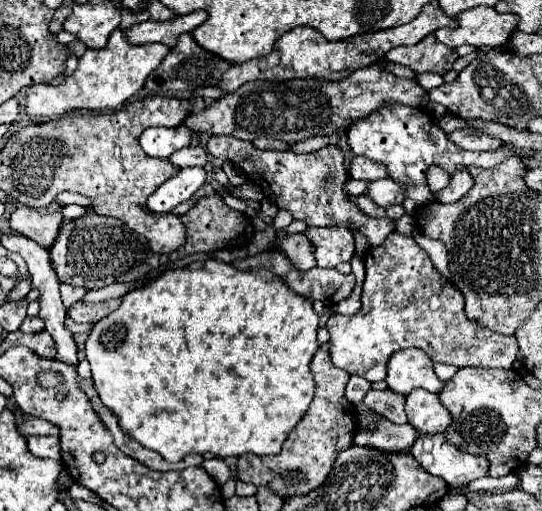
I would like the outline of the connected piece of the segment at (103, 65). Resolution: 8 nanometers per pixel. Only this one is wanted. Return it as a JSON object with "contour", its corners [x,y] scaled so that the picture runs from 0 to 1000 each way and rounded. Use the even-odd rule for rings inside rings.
{"contour":[[[216,55],[205,63],[194,94],[161,98],[146,114],[146,129],[135,141],[135,149],[120,153],[105,168],[65,164],[65,168],[50,172],[50,192],[46,192],[42,215],[50,227],[98,231],[98,227],[113,227],[127,215],[179,215],[183,219],[183,215],[216,211],[264,172],[268,153],[282,141],[282,133],[290,133],[297,125],[297,114],[304,114],[308,102],[312,102],[312,94],[304,94],[301,86],[264,86],[264,90],[238,86],[234,74],[227,70],[227,63]]]}

